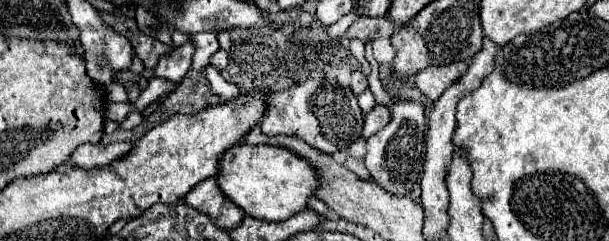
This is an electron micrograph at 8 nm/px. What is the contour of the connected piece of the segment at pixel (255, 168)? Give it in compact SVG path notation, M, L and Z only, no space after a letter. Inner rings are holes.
M236 144L222 154L218 162L216 182L230 202L240 206L252 218L260 218L266 222L288 220L290 216L306 208L308 196L312 196L318 186L312 166L290 150L278 146L248 144Z

